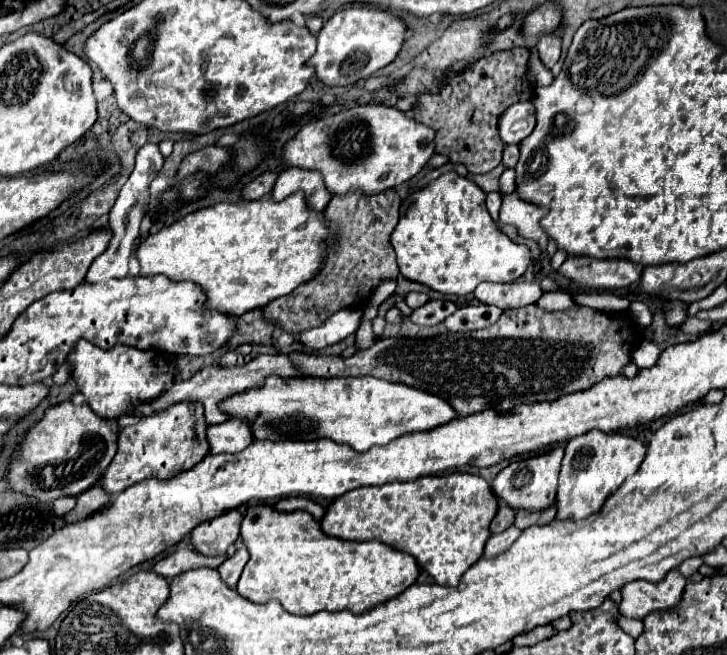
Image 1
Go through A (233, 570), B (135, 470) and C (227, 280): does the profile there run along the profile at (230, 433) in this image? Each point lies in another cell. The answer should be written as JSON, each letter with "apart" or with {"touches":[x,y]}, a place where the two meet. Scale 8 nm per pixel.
{"A":"apart","B":{"touches":[206,438]},"C":"apart"}

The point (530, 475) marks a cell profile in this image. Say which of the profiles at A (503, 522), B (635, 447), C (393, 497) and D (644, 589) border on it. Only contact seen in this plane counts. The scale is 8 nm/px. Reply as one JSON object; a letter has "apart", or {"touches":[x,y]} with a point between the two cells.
{"A":{"touches":[508,505]},"B":{"touches":[558,474]},"C":{"touches":[494,494]},"D":"apart"}

